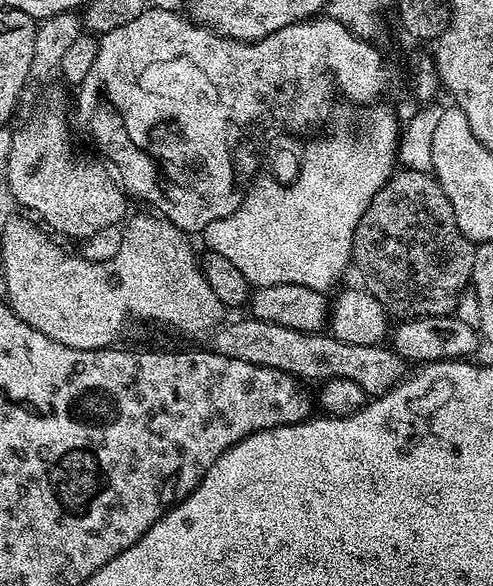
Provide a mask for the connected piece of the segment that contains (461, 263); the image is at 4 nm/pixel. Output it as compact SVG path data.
M401 170L393 174L389 178L387 184L375 193L374 199L371 200L366 212L363 213L362 219L356 224L355 231L352 234L352 263L357 267L361 286L364 291L373 295L374 299L378 299L382 303L384 309L395 315L398 319L415 320L417 317L445 317L453 314L457 309L458 299L464 289L467 290L471 282L474 255L476 254L475 244L471 243L467 237L458 229L456 219L454 217L454 209L443 188L439 185L437 179L430 173Z

